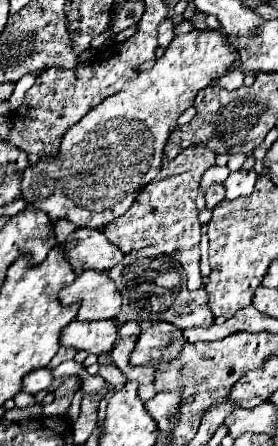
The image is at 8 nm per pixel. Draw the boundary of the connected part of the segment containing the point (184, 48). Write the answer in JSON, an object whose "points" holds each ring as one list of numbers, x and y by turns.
{"points":[[193,29,191,33,175,35,171,45,165,49,163,57,159,57,153,65,153,69,143,71,135,79,127,81,121,91,103,99,79,123,67,129,57,155,43,157,39,163,29,165,27,171,23,171,21,193,27,205,31,205,37,211,45,211,51,217,51,221,65,217,73,221,77,227,103,229,103,225,107,225,111,219,117,219,131,207,135,195,147,185,147,181,157,177,161,169,163,147,171,131,175,129,179,115,193,105,193,99,201,89,229,73,235,61,237,49,223,37,221,29]]}

